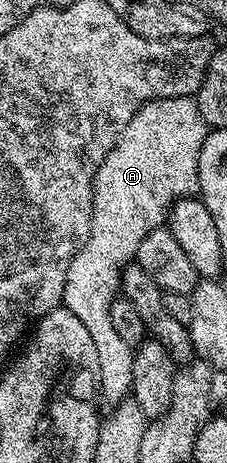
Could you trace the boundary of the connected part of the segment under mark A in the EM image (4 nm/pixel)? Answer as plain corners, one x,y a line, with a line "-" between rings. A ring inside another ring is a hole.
195,98
143,103
94,177
90,233
66,269
62,306
82,321
94,341
105,404
115,405
129,398
134,377
134,348
114,333
110,322
112,303
120,295
120,272
135,260
138,245
148,234
165,226
175,203
199,192
198,157
209,130

